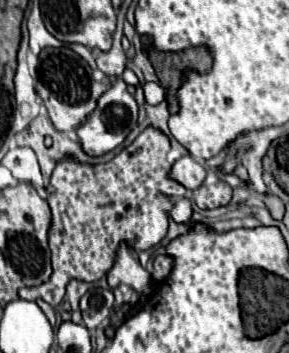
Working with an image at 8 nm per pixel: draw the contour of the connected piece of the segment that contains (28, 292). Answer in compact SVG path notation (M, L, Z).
M145 128L127 148L123 148L111 162L97 164L97 166L77 166L71 158L58 162L51 182L47 186L49 192L49 206L51 206L51 226L49 226L49 248L51 248L51 262L53 274L47 282L33 288L21 288L19 296L23 300L37 300L43 298L51 306L59 306L65 296L65 286L71 278L95 282L101 280L113 266L117 248L123 240L131 242L137 252L149 250L151 246L159 244L161 238L167 234L167 212L171 210L171 202L165 194L185 194L185 188L167 178L171 164L167 162L169 152L169 138L157 128Z

